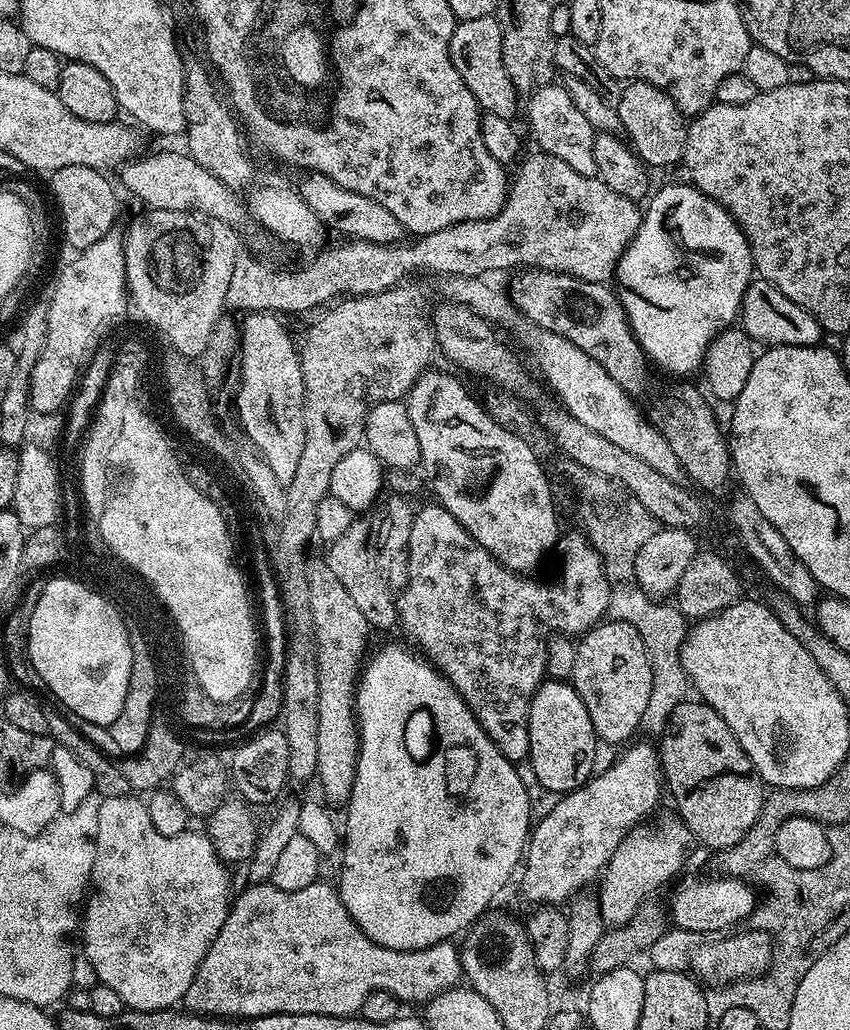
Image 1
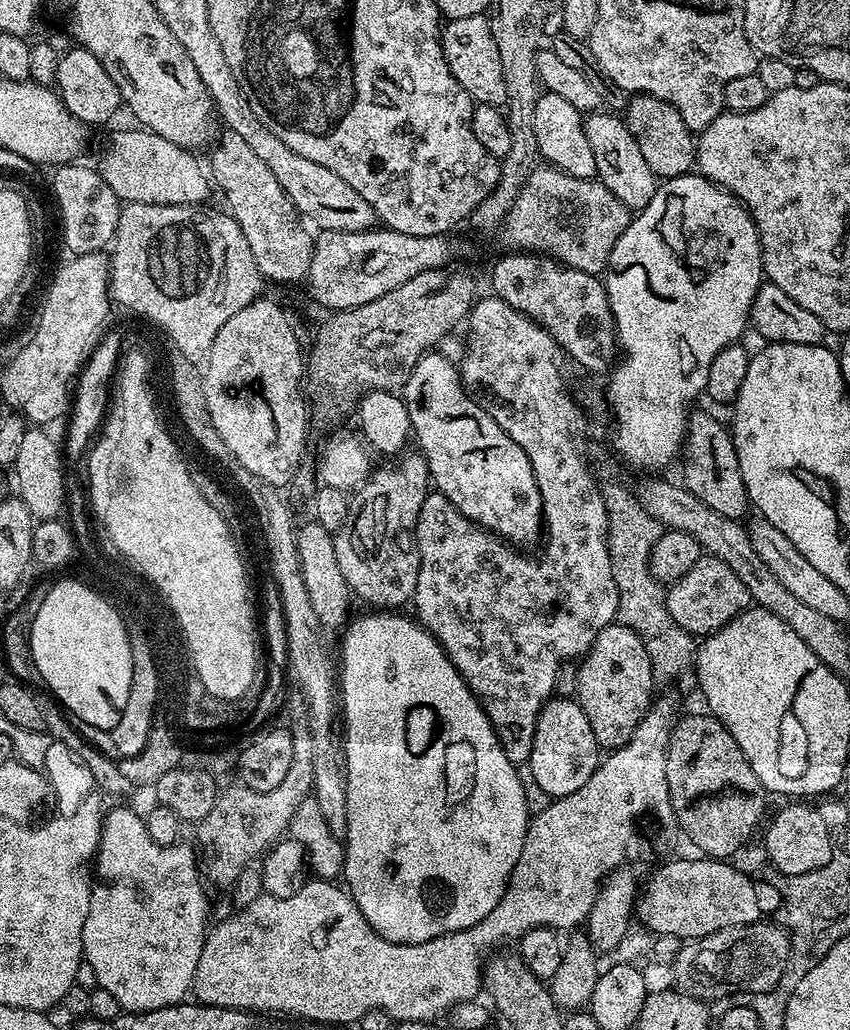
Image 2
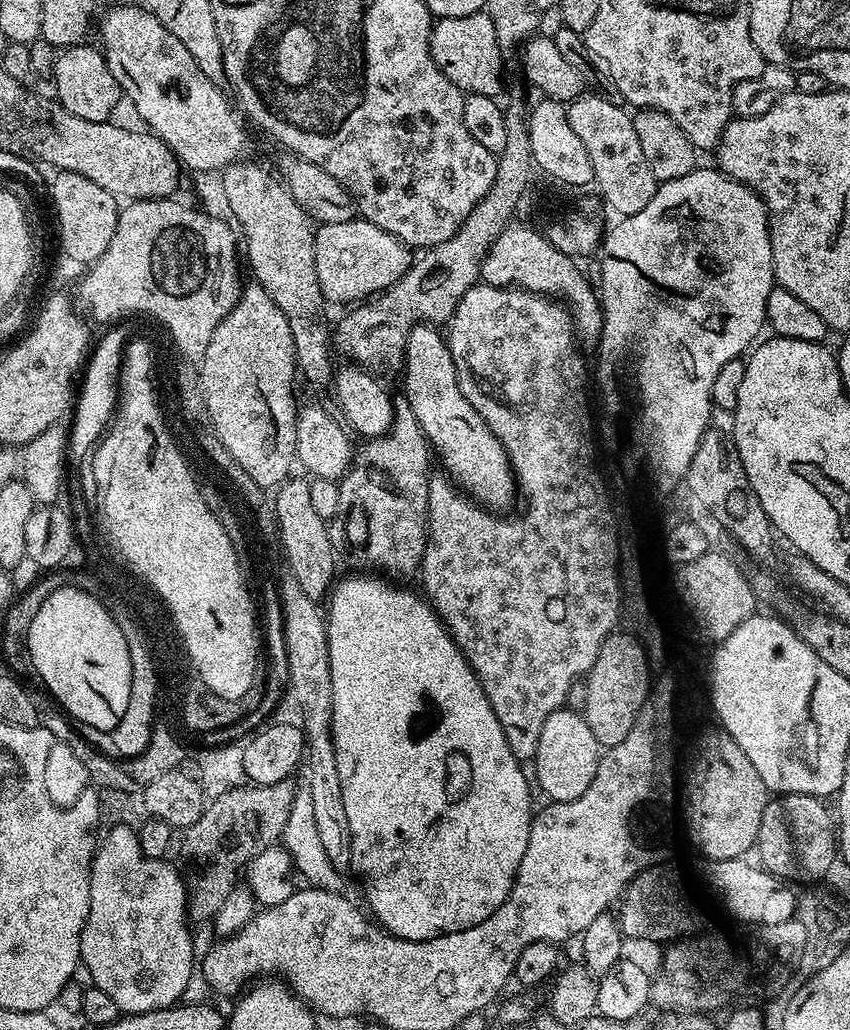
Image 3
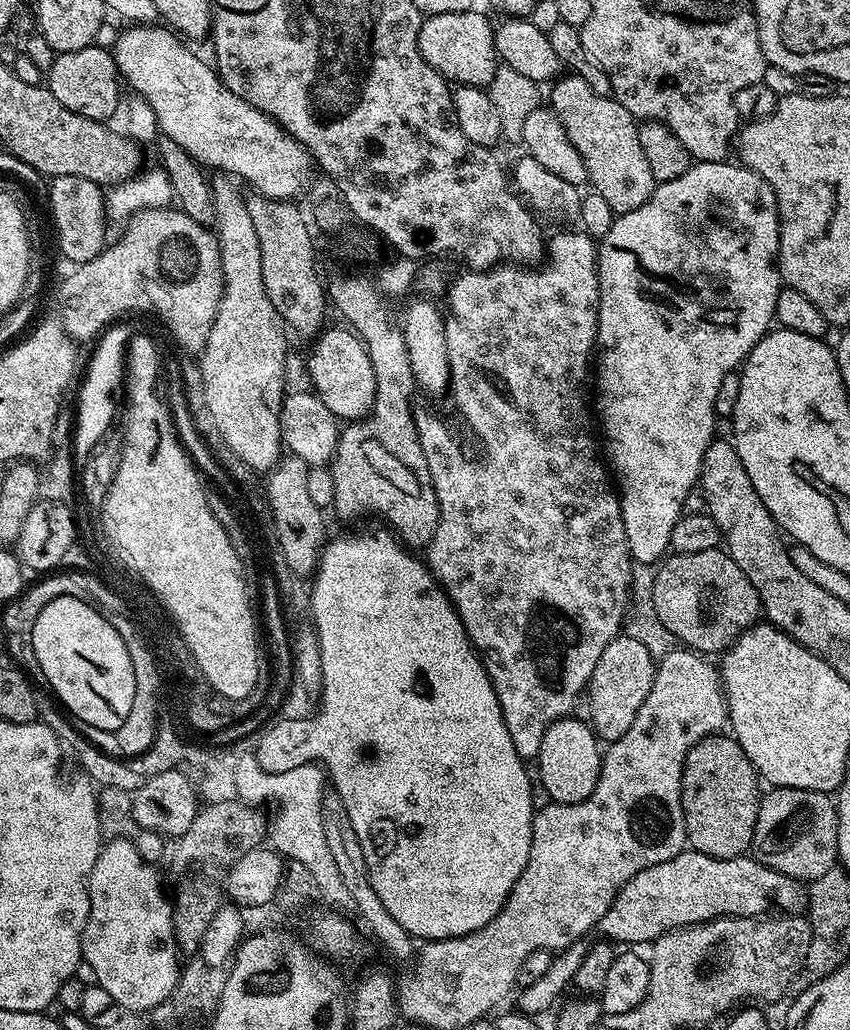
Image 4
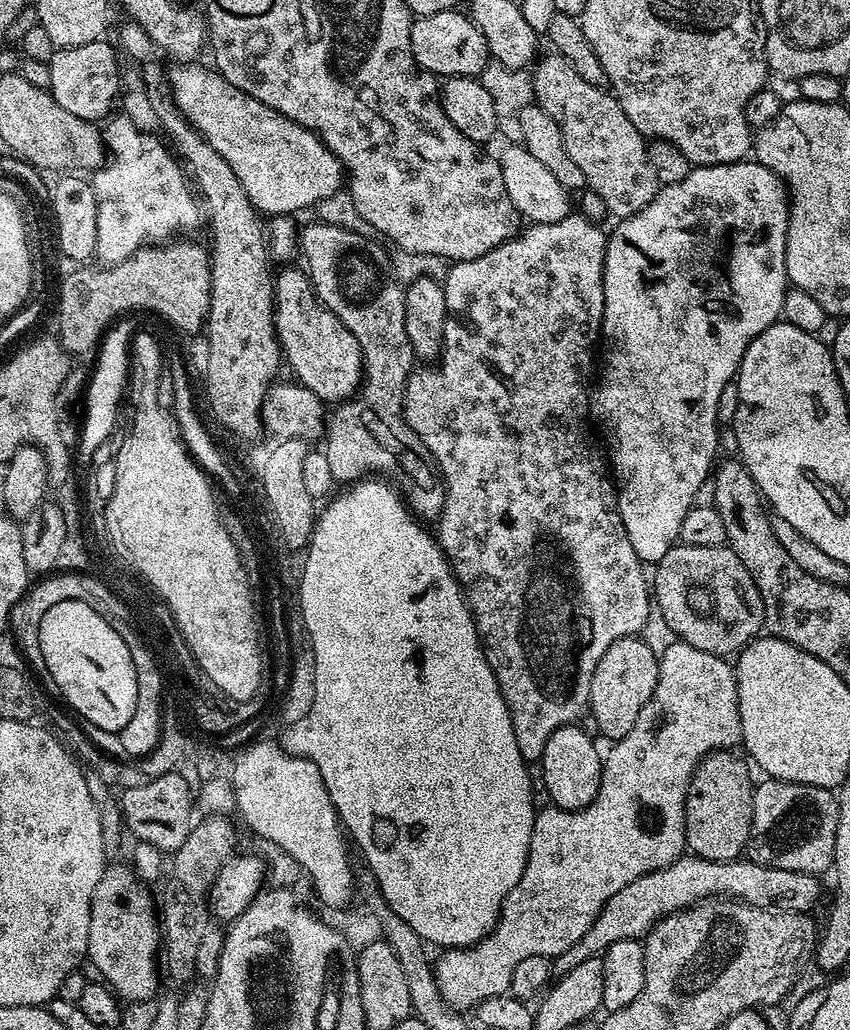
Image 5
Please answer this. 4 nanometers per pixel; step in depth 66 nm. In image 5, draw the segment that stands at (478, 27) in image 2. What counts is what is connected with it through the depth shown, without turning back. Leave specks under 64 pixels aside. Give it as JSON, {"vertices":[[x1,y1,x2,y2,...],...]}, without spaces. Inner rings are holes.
{"vertices":[[463,11,439,12,413,19,410,30,410,50,419,68,425,68,437,78,450,76,479,77,490,57,482,30]]}

